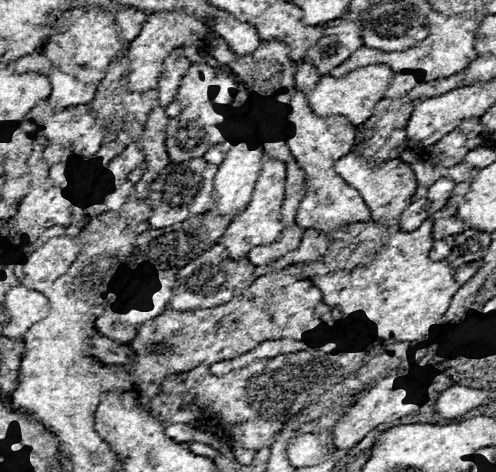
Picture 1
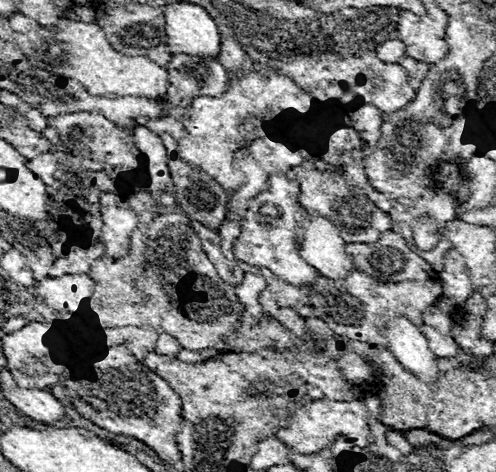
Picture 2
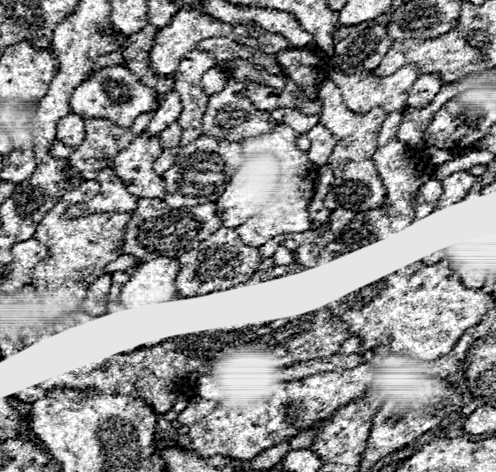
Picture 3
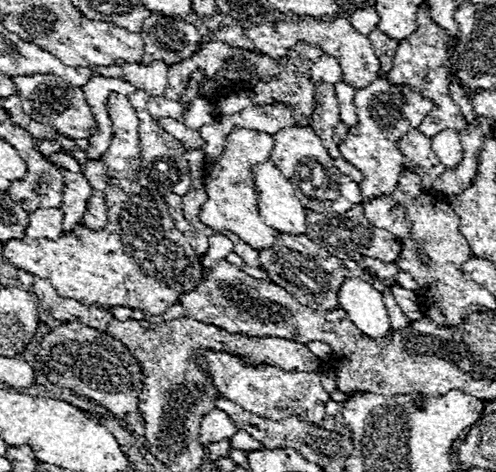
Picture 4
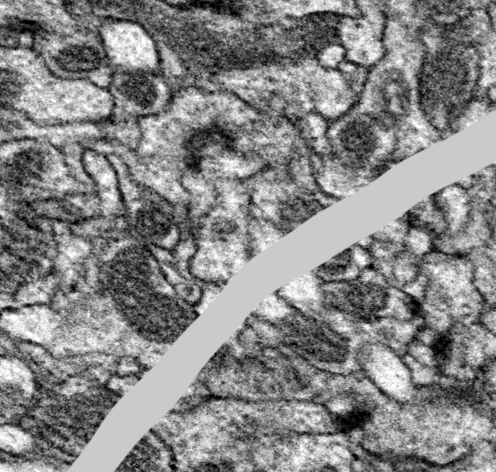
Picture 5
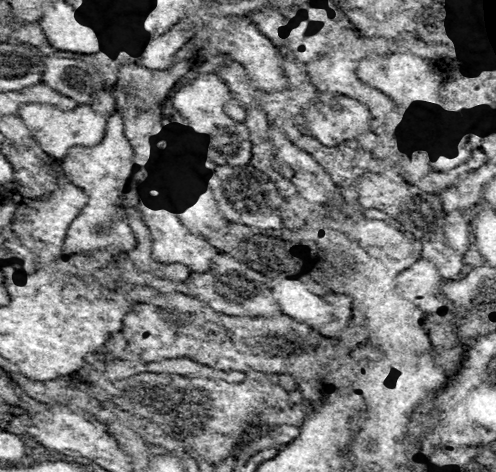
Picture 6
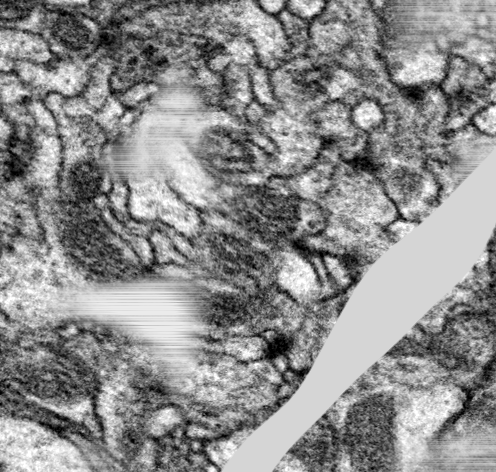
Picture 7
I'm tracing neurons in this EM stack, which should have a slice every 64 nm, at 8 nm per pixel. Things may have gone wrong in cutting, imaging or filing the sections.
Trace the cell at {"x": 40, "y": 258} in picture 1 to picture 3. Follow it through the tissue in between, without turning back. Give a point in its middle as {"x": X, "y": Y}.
{"x": 112, "y": 198}

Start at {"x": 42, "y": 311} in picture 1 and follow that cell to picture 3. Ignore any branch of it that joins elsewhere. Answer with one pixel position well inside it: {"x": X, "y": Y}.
{"x": 27, "y": 255}

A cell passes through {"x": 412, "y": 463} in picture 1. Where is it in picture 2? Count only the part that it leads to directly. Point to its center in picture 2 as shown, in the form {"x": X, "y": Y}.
{"x": 100, "y": 471}

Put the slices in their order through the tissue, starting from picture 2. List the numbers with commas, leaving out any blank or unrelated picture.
2, 5, 4, 7, 3, 6, 1

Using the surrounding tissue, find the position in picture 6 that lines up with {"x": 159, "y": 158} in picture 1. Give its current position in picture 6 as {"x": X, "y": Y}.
{"x": 261, "y": 159}

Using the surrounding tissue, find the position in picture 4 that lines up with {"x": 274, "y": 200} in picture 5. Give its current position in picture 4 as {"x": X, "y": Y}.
{"x": 292, "y": 161}

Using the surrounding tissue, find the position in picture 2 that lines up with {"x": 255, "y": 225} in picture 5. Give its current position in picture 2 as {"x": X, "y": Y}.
{"x": 303, "y": 213}

